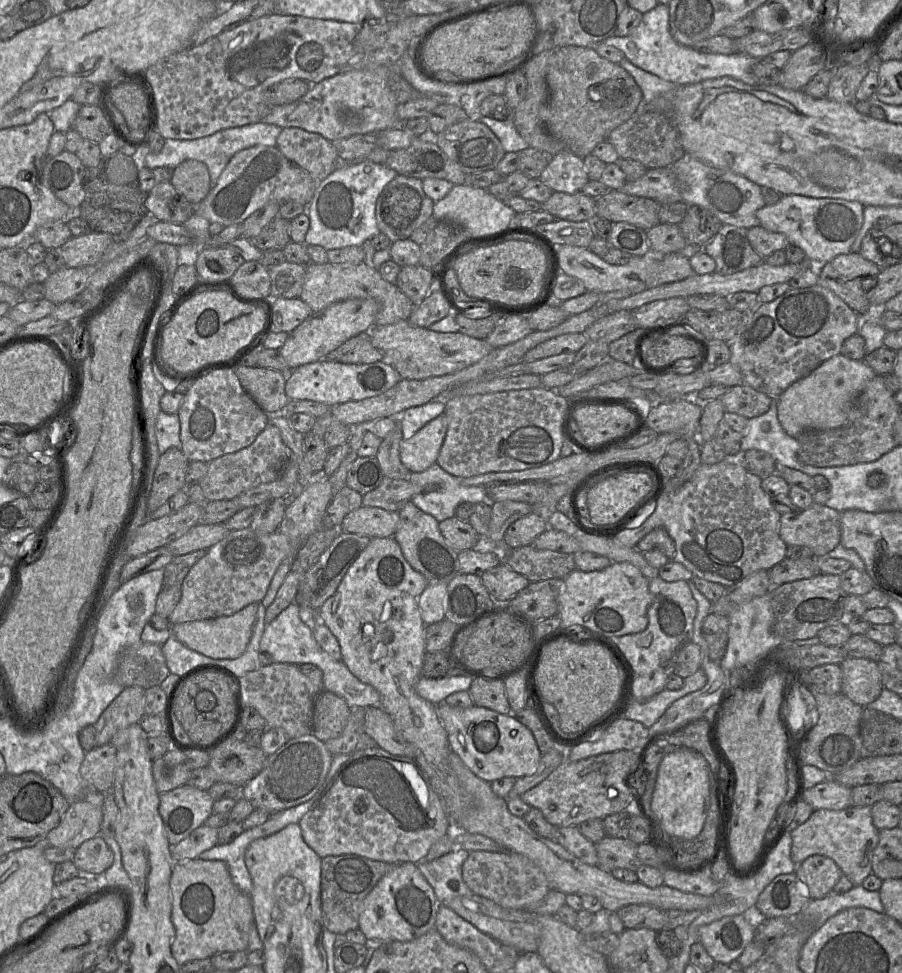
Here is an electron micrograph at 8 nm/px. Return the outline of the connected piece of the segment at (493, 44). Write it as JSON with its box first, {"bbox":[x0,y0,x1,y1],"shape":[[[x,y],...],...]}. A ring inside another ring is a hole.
{"bbox":[419,6,532,80],"shape":[[[525,6],[474,15],[438,29],[419,59],[429,73],[449,80],[476,79],[517,62],[532,37],[532,18]]]}

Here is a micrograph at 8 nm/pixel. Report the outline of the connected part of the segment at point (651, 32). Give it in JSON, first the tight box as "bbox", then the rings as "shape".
{"bbox":[591,3,758,85],"shape":[[[658,3],[653,9],[644,13],[640,24],[631,34],[613,35],[593,44],[591,48],[596,50],[596,47],[602,43],[621,50],[625,58],[639,68],[678,85],[693,84],[724,76],[741,80],[749,85],[758,84],[758,78],[753,72],[753,65],[757,61],[755,58],[740,52],[729,55],[703,52],[678,43],[669,29],[668,5],[663,3]]]}

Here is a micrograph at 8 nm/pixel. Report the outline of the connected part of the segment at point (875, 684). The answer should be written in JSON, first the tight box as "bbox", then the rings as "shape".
{"bbox":[840,657,883,707],"shape":[[[846,657],[840,664],[842,670],[842,692],[854,703],[866,707],[875,701],[883,687],[878,662]]]}

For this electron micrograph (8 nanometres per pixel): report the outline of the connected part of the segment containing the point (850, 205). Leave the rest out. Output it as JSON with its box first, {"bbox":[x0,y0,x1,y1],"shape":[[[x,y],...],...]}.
{"bbox":[756,195,864,265],"shape":[[[785,195],[773,205],[765,205],[756,212],[760,226],[777,233],[782,233],[789,239],[791,245],[800,247],[807,259],[816,265],[832,261],[836,256],[851,252],[851,247],[860,232],[864,222],[864,205],[858,201],[835,198],[813,198],[803,195]]]}

